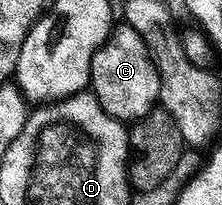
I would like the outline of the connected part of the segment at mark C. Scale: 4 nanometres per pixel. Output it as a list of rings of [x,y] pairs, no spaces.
[[[126,23],[116,24],[112,28],[111,34],[107,36],[105,44],[93,55],[89,89],[90,92],[95,94],[97,103],[101,103],[101,107],[110,117],[116,117],[124,123],[140,121],[159,105],[159,72],[155,66],[155,61],[141,39],[141,35],[131,25]]]

